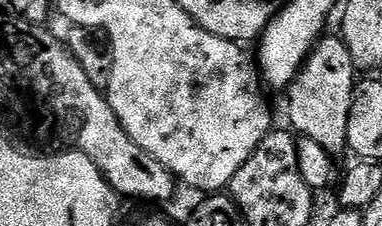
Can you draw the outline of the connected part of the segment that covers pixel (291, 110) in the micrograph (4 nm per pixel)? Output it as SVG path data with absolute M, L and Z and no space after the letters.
M324 35L319 43L311 49L307 55L307 61L303 63L303 69L295 75L295 81L286 89L287 116L291 119L290 127L296 133L313 138L317 146L325 146L325 150L332 154L347 152L347 135L349 134L349 106L353 106L353 94L357 83L357 69L346 48L346 42L338 35Z

